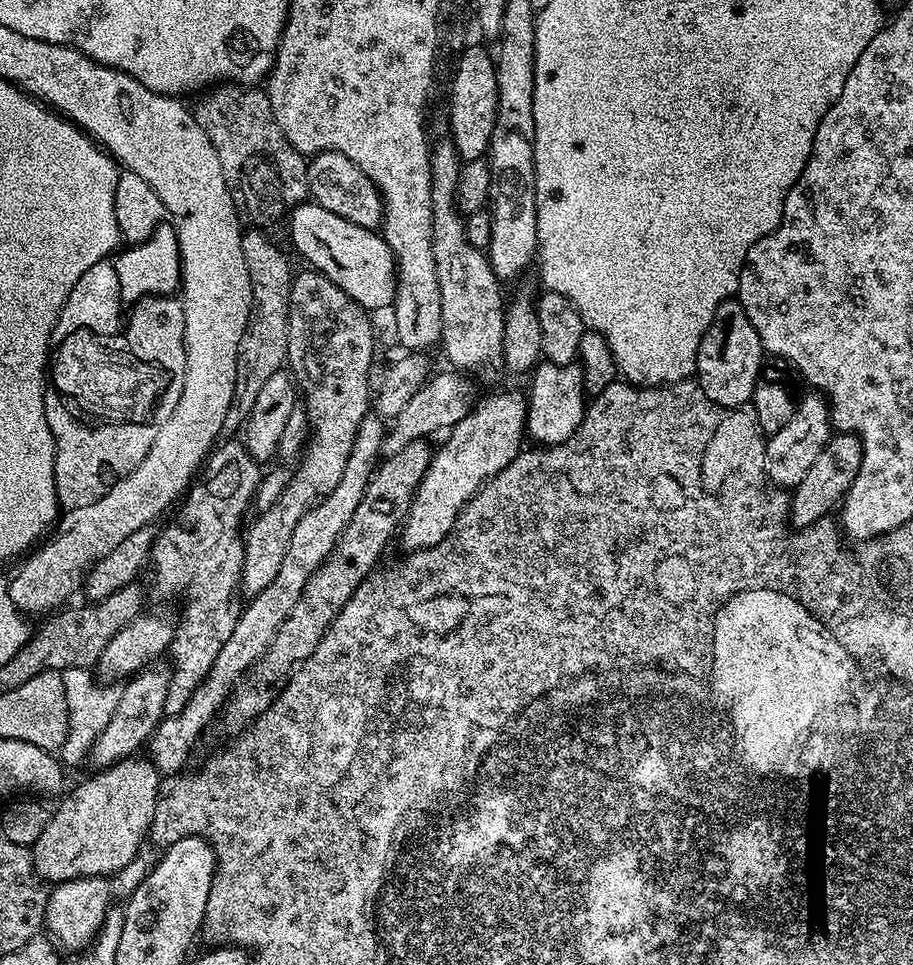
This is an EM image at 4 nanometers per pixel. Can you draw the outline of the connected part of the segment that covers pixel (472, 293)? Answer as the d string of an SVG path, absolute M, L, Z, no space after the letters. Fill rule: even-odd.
M444 138L440 145L431 149L432 157L432 245L434 262L438 270L438 290L442 290L442 335L440 344L444 356L453 369L461 373L476 372L479 368L488 368L491 364L500 364L504 352L504 313L506 300L500 297L501 281L496 279L488 257L467 241L464 229L465 217L456 204L456 187L462 161L451 139Z

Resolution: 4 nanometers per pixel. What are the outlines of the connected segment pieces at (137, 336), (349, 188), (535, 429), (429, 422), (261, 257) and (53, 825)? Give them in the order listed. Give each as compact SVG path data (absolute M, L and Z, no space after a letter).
M165 298L161 301L148 301L147 304L141 305L140 313L132 308L126 322L127 330L130 332L130 338L126 344L127 347L132 347L129 348L131 355L146 366L157 364L170 382L168 392L164 395L164 404L160 404L160 413L158 413L158 418L168 420L174 406L178 406L178 398L182 394L186 374L186 346L184 345L186 322L184 321L183 299L169 301Z
M336 151L315 153L307 168L307 184L311 199L323 209L338 214L363 228L377 229L383 221L383 201L373 180L356 163Z
M547 360L541 361L531 373L532 382L526 399L527 435L542 444L564 444L575 437L581 423L586 418L586 400L582 395L582 370L577 363L556 365Z
M447 370L431 377L423 384L410 402L403 407L402 412L397 414L394 423L385 431L384 438L380 442L380 456L387 458L398 454L408 444L415 440L431 437L431 432L443 433L457 424L468 413L474 402L474 397L468 393L468 384L463 375L456 370Z
M264 232L243 233L242 258L244 271L250 274L253 318L252 328L244 339L244 347L238 348L238 362L234 369L234 394L228 401L224 419L224 432L228 434L241 431L254 406L254 398L258 398L258 390L262 390L262 385L270 379L270 374L281 371L282 365L288 359L288 304L291 298L293 269L288 269L288 260L284 257L283 250Z
M125 758L93 773L89 780L82 781L57 808L55 806L46 824L46 830L42 831L36 844L30 848L36 872L45 882L58 885L66 880L76 880L87 876L115 877L115 872L131 866L132 859L139 854L140 847L148 836L148 827L150 829L153 827L162 776L157 772L156 765L151 759Z

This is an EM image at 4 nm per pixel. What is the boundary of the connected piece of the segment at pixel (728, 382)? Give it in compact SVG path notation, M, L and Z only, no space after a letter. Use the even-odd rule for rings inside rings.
M717 318L700 339L696 355L695 379L701 390L724 408L740 408L752 399L756 381L761 379L760 363L766 360L766 353L760 347L758 334L751 330L736 333L736 328L728 320Z

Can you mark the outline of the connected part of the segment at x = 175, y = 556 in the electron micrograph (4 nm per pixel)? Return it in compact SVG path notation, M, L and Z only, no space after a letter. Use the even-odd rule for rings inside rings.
M228 438L225 444L217 443L179 501L176 517L164 529L159 529L152 543L150 568L156 571L152 576L153 590L160 596L180 596L188 592L194 600L188 608L192 618L200 612L196 600L204 600L199 619L208 622L221 605L231 605L228 603L232 595L237 595L245 543L240 523L253 507L261 477L261 465L239 439ZM220 600L224 604L220 604Z

